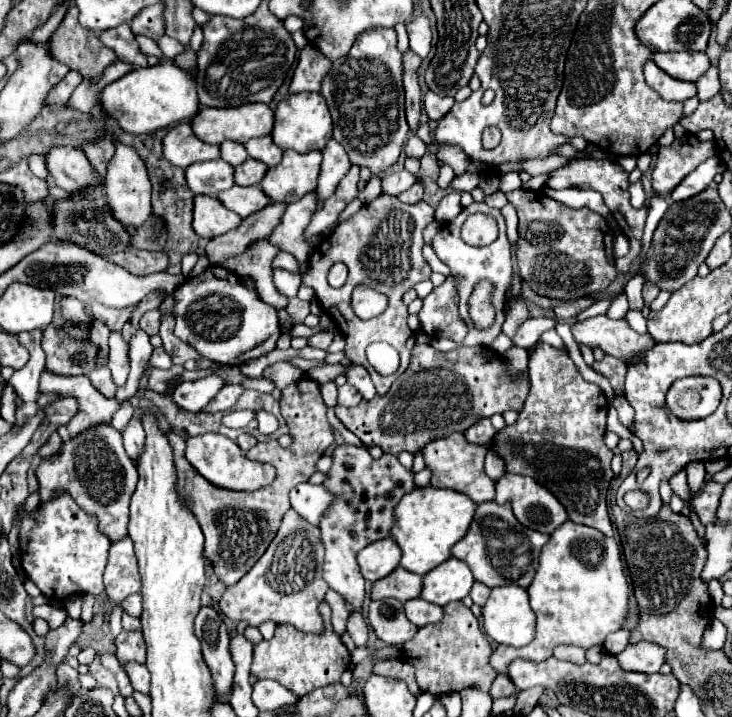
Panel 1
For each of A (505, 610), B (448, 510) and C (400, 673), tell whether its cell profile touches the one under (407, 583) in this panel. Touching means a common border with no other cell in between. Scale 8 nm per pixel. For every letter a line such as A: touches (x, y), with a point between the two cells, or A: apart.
A: apart
B: touches (410, 571)
C: apart

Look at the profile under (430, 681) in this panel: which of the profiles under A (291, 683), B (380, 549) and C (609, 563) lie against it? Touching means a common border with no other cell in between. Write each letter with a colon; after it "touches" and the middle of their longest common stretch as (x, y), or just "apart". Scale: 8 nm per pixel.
A: apart
B: apart
C: touches (490, 664)

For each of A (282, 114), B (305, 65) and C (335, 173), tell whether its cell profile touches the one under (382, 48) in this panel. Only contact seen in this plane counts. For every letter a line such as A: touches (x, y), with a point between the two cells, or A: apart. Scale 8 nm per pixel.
A: touches (330, 114)
B: touches (324, 76)
C: touches (345, 152)

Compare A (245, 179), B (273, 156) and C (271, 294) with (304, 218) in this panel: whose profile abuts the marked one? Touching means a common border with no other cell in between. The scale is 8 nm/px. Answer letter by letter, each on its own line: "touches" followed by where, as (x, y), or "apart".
A: apart
B: apart
C: touches (273, 243)

